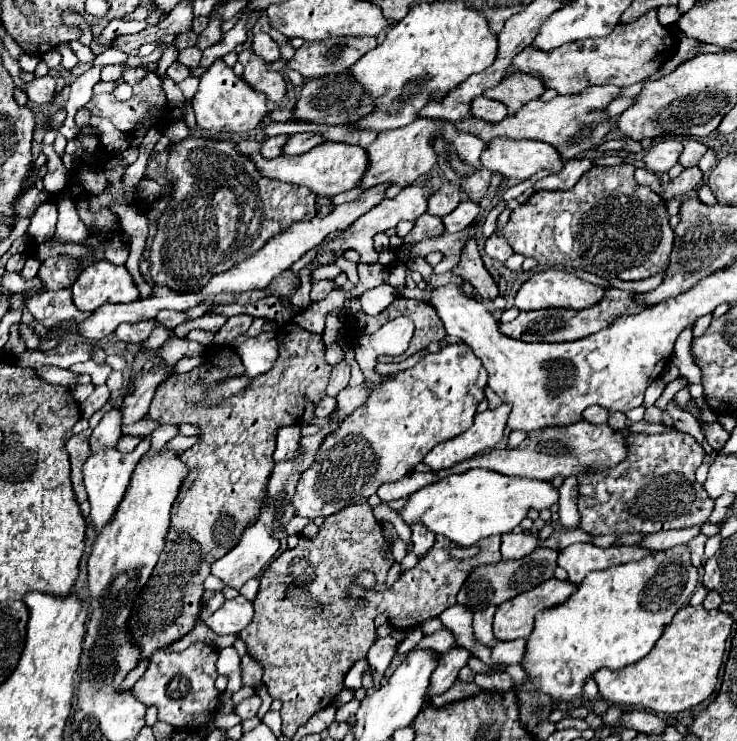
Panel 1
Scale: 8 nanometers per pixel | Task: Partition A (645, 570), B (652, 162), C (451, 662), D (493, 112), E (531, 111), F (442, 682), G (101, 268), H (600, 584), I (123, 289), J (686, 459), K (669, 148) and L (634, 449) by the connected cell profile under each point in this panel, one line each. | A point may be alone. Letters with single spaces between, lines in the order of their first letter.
A H
B K
C F
D
E
G I
J L

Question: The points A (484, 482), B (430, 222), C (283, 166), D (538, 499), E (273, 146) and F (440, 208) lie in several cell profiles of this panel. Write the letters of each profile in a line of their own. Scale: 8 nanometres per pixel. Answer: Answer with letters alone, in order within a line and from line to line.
A D
B
C
E
F

